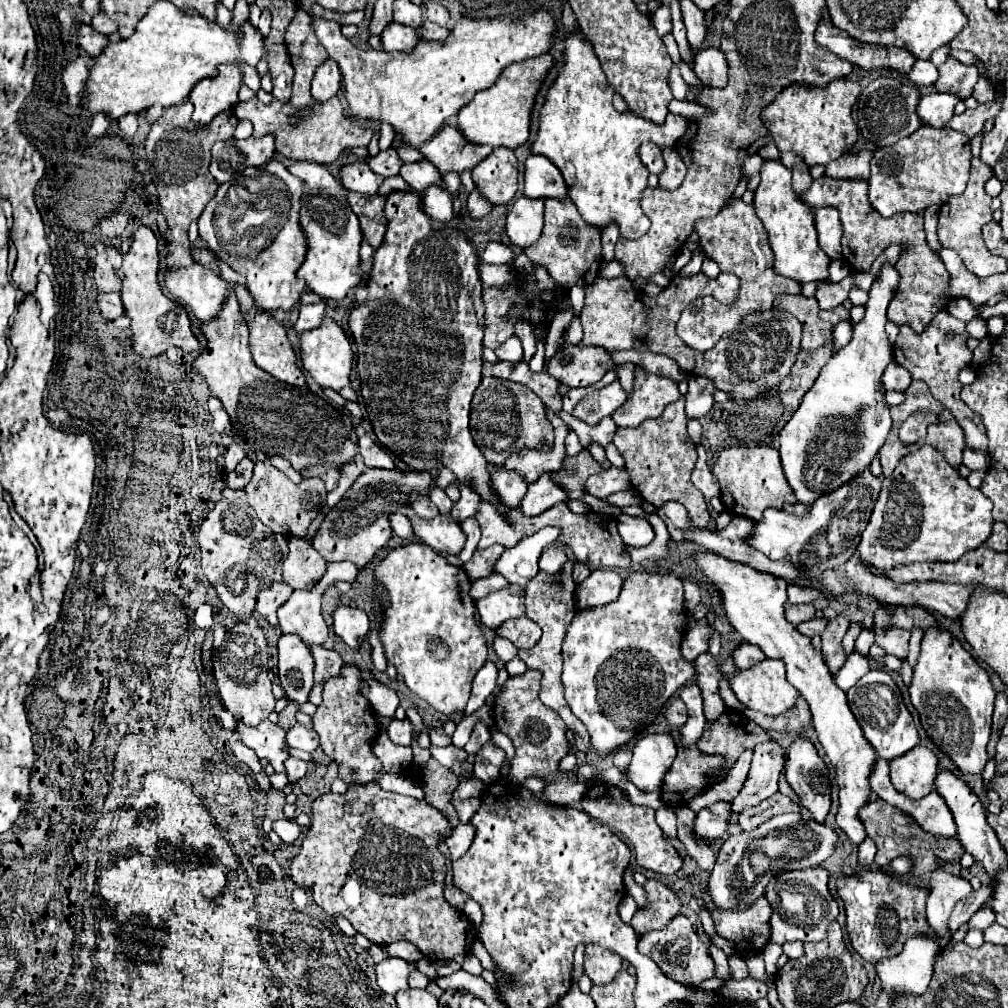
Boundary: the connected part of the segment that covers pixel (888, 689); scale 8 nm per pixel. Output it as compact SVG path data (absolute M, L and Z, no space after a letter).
M869 670L867 676L863 676L853 688L847 690L847 702L863 730L863 736L873 746L873 750L885 760L899 758L919 744L919 734L913 724L913 718L903 704L899 688L887 672Z

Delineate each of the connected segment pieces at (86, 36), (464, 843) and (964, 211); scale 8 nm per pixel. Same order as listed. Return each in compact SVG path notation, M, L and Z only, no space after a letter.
M82 24L78 29L78 41L79 44L81 44L81 48L83 48L89 56L93 56L93 58L97 58L97 56L103 52L103 48L109 44L107 36L95 32L91 25L85 24Z
M459 824L459 826L445 838L445 844L447 844L453 860L461 858L461 856L469 850L469 846L471 846L471 842L473 842L473 836L475 836L475 828L473 828L471 824Z
M971 158L971 178L967 182L967 190L961 196L951 196L949 202L945 202L939 210L939 224L937 224L937 236L939 242L943 244L943 248L951 248L955 250L965 268L969 272L973 272L979 278L987 278L993 274L1001 274L1007 272L1007 264L1005 260L1001 260L999 256L993 256L991 252L987 252L985 242L981 240L981 228L991 222L991 196L987 196L985 192L985 182L993 176L993 168L987 166L981 158Z

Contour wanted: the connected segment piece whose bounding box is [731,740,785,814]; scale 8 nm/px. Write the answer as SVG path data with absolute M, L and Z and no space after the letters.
M767 740L757 744L753 750L749 776L737 798L731 802L733 812L741 814L745 808L751 808L759 800L765 800L771 794L775 794L783 764L785 764L785 750L781 742Z

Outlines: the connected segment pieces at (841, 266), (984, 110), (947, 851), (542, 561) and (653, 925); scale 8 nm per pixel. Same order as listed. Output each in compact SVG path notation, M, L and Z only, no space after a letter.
M833 260L831 262L831 266L829 266L829 280L831 282L839 282L849 274L851 274L851 268L843 260Z
M1003 94L989 102L989 104L979 104L975 110L965 110L963 114L955 114L945 128L951 128L951 130L957 130L969 138L973 138L975 134L979 134L983 130L983 122L989 120L989 118L995 118L999 108L1001 108L1001 100L1003 100Z
M879 798L871 800L871 804L865 804L857 812L857 818L863 822L865 832L879 848L879 852L875 856L877 866L887 866L897 856L909 856L915 862L915 868L913 868L915 874L929 874L937 864L941 864L941 866L957 864L961 860L961 856L965 854L965 850L961 848L957 838L955 840L933 840L933 836L925 836L925 832L921 832L921 828L917 828L917 824L913 824L913 820L909 820L909 816L905 816L901 810L885 804Z
M549 546L539 558L539 568L543 572L547 572L547 574L555 574L555 572L559 572L563 568L565 562L567 562L565 550L559 548L559 546Z
M647 880L645 892L647 892L647 908L637 910L631 920L631 926L639 936L667 928L667 924L677 916L681 908L677 894L657 880Z

